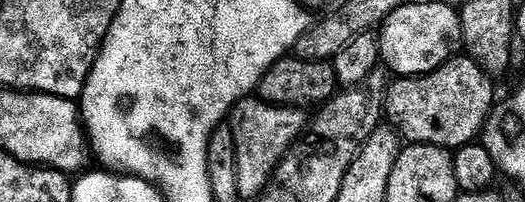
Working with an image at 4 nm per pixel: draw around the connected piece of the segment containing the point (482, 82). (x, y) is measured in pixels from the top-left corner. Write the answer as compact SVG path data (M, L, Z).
M452 58L448 64L443 64L442 67L427 76L396 79L394 81L396 84L385 94L386 115L390 119L392 116L396 120L394 123L397 125L398 131L413 144L432 144L438 148L454 150L476 143L480 139L483 129L492 119L493 109L497 104L495 84L487 77L487 74L489 74L488 69L473 59Z

